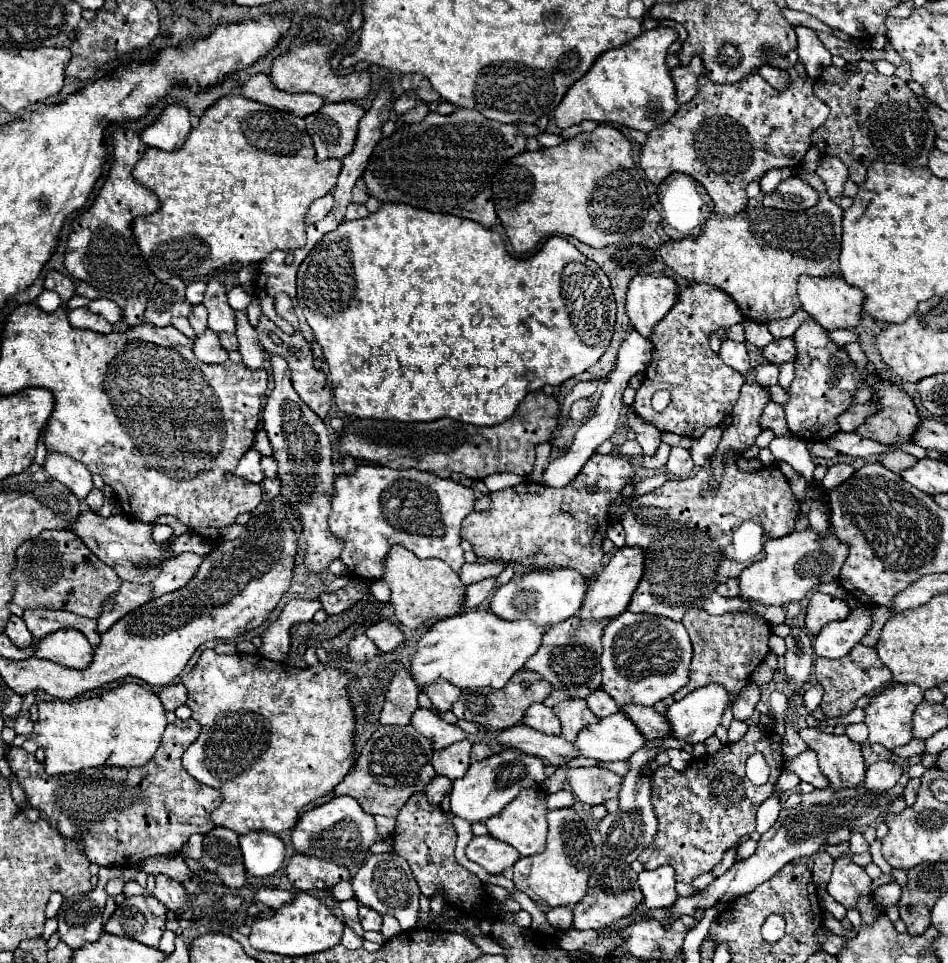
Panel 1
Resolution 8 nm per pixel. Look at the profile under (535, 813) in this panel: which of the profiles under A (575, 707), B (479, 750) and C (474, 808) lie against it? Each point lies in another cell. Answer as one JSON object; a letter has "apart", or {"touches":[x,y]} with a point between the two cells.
{"A":"apart","B":"apart","C":{"touches":[511,801]}}

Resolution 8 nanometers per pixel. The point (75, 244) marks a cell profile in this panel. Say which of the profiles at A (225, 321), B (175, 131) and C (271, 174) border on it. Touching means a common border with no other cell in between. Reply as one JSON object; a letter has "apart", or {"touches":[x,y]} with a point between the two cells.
{"A":"apart","B":{"touches":[143,141]},"C":{"touches":[144,215]}}

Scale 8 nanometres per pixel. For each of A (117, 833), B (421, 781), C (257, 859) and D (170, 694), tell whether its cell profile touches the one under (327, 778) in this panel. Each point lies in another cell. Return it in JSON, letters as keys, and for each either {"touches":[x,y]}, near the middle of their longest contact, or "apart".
{"A":{"touches":[198,780]},"B":{"touches":[346,774]},"C":{"touches":[259,830]},"D":{"touches":[186,689]}}

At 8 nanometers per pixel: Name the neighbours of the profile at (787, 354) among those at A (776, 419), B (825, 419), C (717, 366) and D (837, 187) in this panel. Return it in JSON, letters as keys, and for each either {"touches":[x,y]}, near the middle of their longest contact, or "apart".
{"A":"apart","B":{"touches":[795,348]},"C":"apart","D":"apart"}

